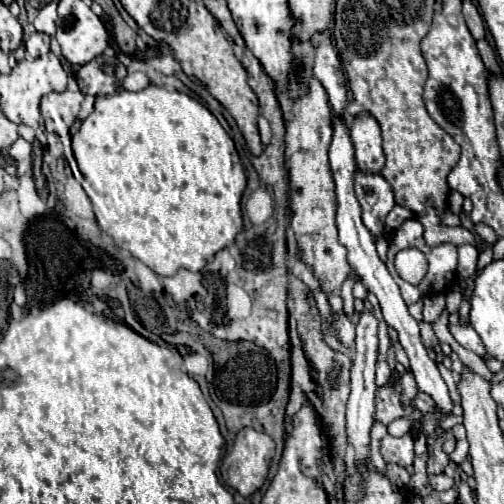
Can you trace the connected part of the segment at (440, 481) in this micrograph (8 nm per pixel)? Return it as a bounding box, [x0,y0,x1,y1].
[430,473,454,491]

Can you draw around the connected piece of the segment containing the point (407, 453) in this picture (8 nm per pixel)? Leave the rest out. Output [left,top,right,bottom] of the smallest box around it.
[380,435,414,467]

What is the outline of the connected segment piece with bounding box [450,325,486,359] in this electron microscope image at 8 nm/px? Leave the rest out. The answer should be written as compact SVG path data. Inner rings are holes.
M452 325L450 331L452 331L454 339L456 339L462 347L466 347L466 349L474 351L478 357L486 359L486 349L484 349L484 345L482 345L482 339L478 337L478 333L476 333L472 327L462 327L462 325L456 325L456 327L454 327L454 325Z

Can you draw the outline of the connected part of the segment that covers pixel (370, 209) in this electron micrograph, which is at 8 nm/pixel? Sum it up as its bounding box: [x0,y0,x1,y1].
[354,171,396,239]

